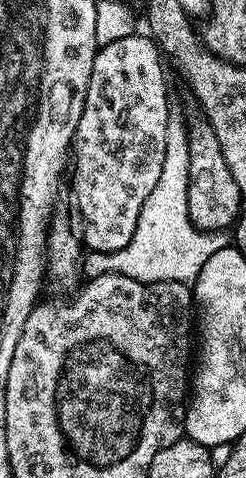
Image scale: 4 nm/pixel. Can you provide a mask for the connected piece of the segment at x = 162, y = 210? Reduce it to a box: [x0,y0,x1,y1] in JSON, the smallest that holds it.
[80,114,228,284]

